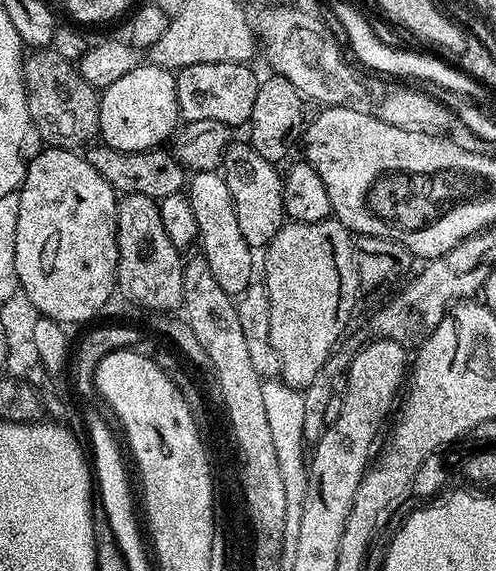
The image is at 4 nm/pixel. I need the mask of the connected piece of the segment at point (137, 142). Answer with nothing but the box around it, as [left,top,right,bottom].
[99,62,181,152]

